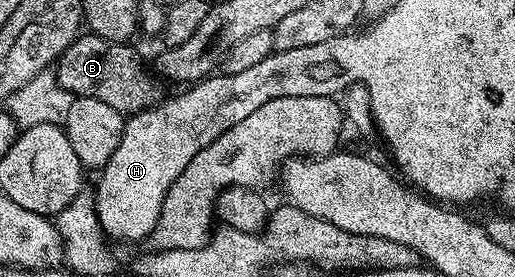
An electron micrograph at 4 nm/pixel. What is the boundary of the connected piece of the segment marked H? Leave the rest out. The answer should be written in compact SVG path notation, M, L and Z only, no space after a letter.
M353 31L348 35L332 37L330 41L315 43L310 46L295 47L294 50L276 51L264 57L255 67L247 67L247 71L210 75L204 81L190 84L186 93L164 100L151 109L144 109L142 113L132 114L125 122L123 139L119 139L119 147L115 147L115 155L106 163L101 177L95 186L95 196L99 223L106 238L117 241L145 240L157 227L158 217L162 211L163 199L167 191L173 186L175 179L186 169L187 163L203 151L223 131L235 127L247 119L248 115L257 111L263 104L272 99L281 98L313 98L336 96L355 83L362 83L357 77L359 61L351 59L349 45L357 45L359 32Z

